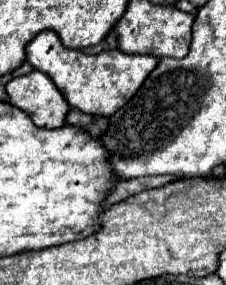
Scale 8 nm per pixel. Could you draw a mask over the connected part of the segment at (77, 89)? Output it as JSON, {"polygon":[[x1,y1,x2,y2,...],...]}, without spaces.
{"polygon":[[41,31,27,45,27,61,53,79,71,107,83,113,107,117,121,109,137,93,137,89,157,65,157,59,153,55,127,55,119,49,85,55,83,51,65,47,55,31]]}

